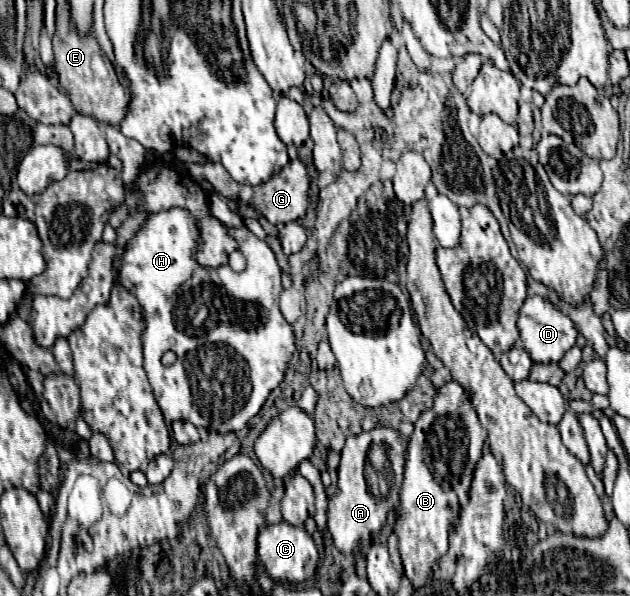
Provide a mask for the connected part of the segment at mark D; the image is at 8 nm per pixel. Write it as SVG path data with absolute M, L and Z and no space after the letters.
M538 295L524 301L518 317L518 333L522 347L530 353L530 359L534 363L558 363L564 357L564 353L570 347L574 347L578 337L574 323L566 315L556 311L556 307L548 299L542 299Z

